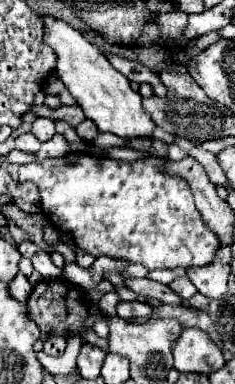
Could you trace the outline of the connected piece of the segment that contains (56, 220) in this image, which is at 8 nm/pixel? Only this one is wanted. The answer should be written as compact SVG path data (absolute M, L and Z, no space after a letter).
M71 152L61 158L47 158L43 162L31 162L19 166L19 180L21 182L31 180L39 186L41 210L45 218L59 230L69 232L75 244L81 250L93 254L95 258L99 256L123 258L127 262L143 264L149 270L205 266L213 260L213 254L219 248L219 240L215 240L215 234L203 224L203 218L195 208L193 194L187 182L177 176L163 174L161 172L163 164L165 162L159 158L123 162L107 156Z

